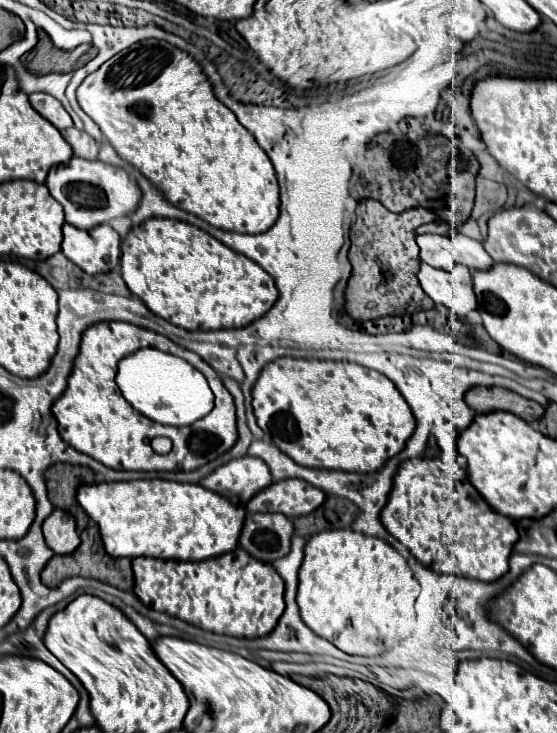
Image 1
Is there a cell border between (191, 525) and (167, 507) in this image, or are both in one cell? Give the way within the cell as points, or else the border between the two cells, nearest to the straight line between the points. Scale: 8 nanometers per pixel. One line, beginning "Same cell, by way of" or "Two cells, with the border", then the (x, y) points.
Same cell, by way of (191, 518)

